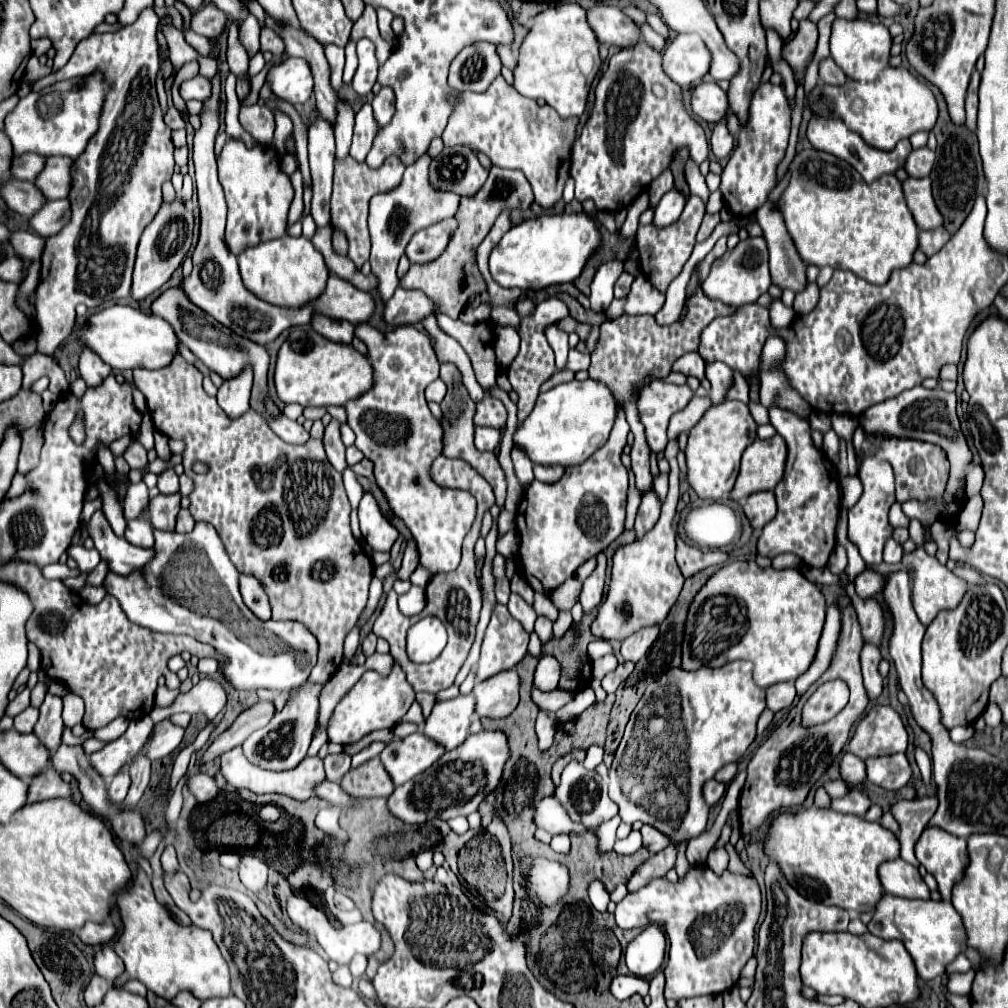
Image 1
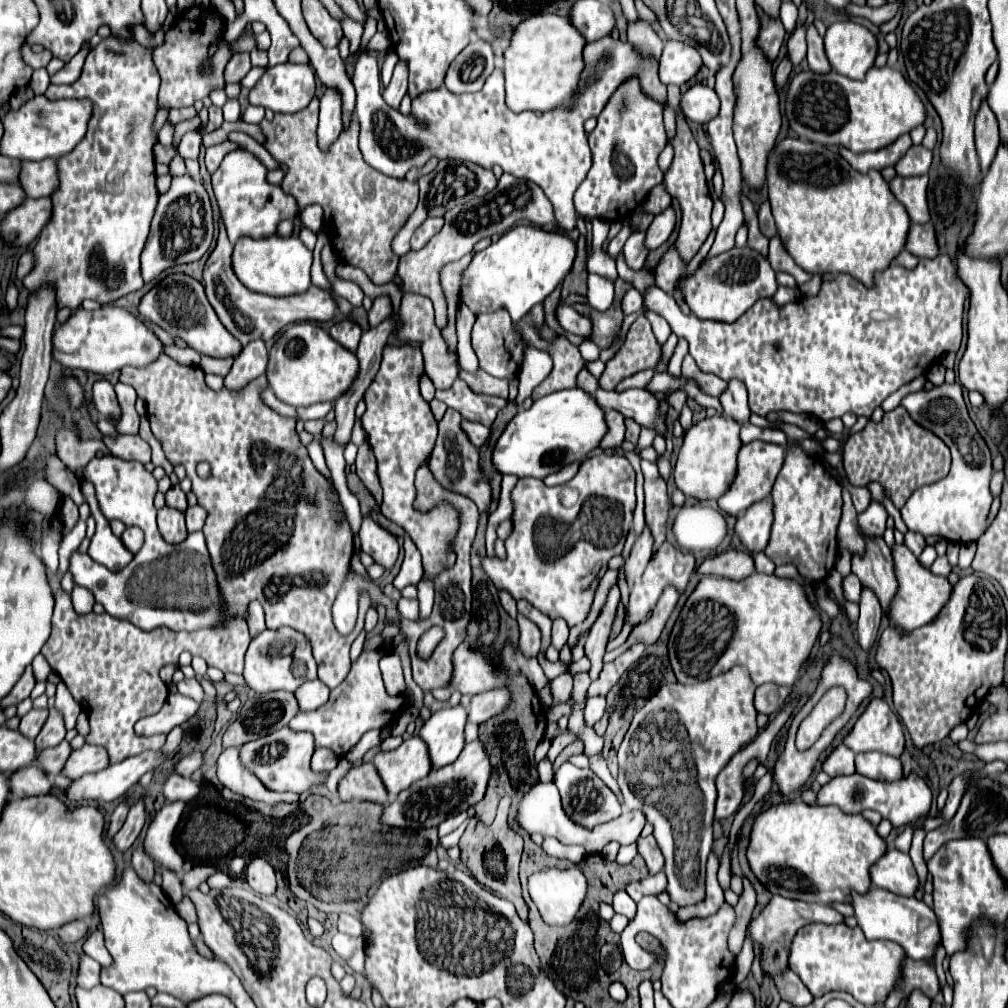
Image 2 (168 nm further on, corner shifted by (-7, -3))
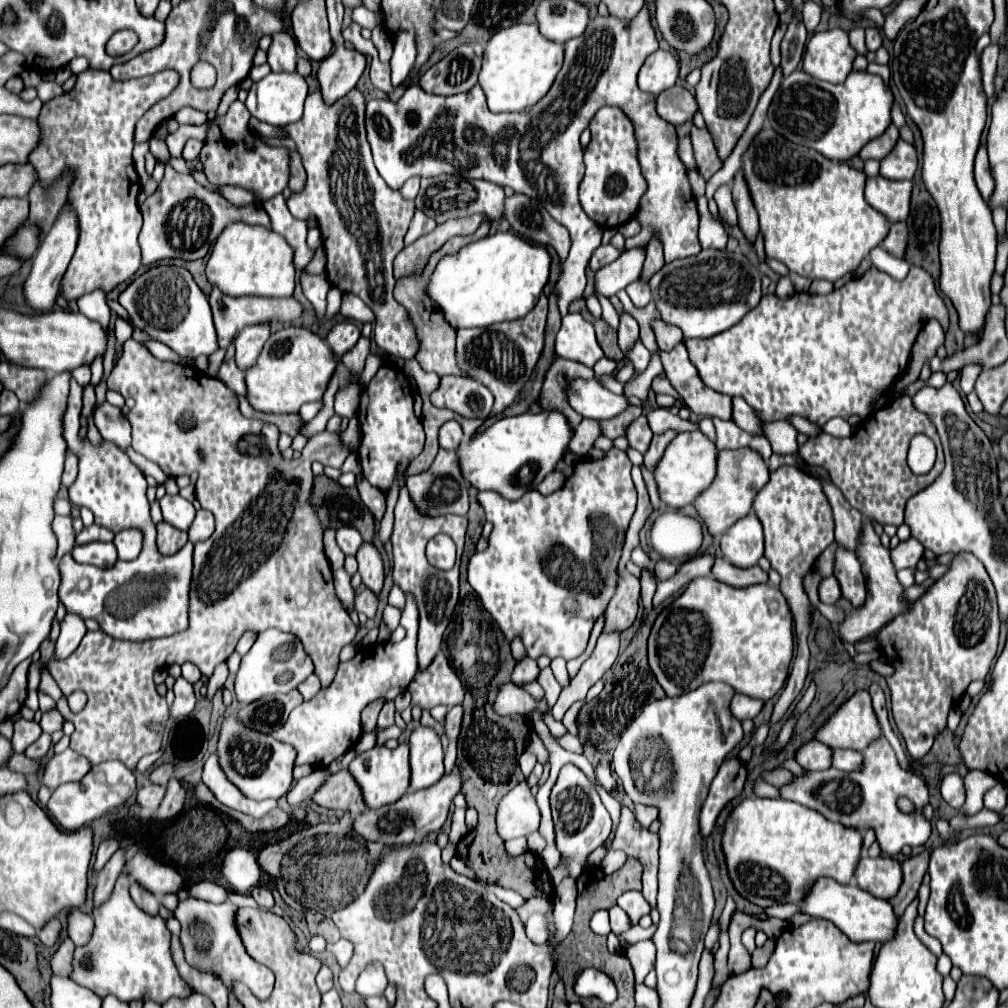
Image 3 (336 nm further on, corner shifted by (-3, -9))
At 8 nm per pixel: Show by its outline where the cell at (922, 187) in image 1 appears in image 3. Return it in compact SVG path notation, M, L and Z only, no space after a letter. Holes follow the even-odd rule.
M882 176L868 178L866 198L872 208L880 210L890 222L902 222L910 214L912 182L910 180L886 180Z

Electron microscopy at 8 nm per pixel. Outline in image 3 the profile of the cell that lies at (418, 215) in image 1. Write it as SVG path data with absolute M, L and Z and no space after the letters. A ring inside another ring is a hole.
M360 338L360 342L348 352L348 356L342 358L342 364L348 370L352 370L352 374L360 374L368 354L370 354L370 338Z

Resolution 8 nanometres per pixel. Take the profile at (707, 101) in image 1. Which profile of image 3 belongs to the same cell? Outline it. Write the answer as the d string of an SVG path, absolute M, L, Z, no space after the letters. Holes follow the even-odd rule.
M672 86L664 90L656 102L658 102L658 114L674 126L692 122L694 114L700 110L696 96L684 86Z

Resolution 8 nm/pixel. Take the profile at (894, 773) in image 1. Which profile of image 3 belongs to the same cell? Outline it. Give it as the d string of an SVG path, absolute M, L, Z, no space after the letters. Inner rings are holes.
M834 750L832 766L842 772L854 772L854 770L864 768L864 758L856 750Z

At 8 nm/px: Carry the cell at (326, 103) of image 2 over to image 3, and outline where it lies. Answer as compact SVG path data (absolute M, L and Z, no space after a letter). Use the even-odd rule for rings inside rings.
M334 48L334 52L320 64L318 82L322 98L328 106L346 96L358 82L366 68L366 56L354 48Z

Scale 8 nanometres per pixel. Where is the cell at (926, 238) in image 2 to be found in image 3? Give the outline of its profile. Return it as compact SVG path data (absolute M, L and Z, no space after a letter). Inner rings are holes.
M904 222L890 226L888 240L882 242L882 248L886 248L890 254L894 254L898 258L904 258L906 248L908 248L908 228L906 228Z

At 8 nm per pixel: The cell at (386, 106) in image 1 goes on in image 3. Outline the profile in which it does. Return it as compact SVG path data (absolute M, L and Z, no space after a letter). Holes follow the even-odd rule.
M408 32L398 34L398 38L394 42L394 54L390 60L392 84L402 84L406 80L406 76L410 74L410 70L414 66L414 58L416 58L416 44L414 44L412 34L408 34Z

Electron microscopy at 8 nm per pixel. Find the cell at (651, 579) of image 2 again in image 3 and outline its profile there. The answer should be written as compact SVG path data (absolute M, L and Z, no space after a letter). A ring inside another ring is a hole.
M664 558L656 562L656 578L658 578L658 580L668 580L668 578L672 578L676 572L678 572L678 566L676 566L674 562L668 562L668 560L664 560Z

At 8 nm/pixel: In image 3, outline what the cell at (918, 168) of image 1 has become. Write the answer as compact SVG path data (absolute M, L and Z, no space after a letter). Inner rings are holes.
M908 142L896 144L896 150L880 162L880 174L888 180L912 180L918 170L916 148Z

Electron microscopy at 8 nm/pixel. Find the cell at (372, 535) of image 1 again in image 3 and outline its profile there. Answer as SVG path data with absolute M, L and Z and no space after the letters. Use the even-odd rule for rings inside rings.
M362 542L358 554L358 572L362 574L362 582L376 594L380 594L384 584L384 560L378 548L372 542Z

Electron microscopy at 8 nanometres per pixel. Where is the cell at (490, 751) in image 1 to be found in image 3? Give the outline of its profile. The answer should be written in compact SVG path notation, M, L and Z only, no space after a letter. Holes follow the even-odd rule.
M454 768L450 774L442 776L434 786L424 788L424 790L416 790L416 792L406 792L398 802L376 808L376 810L366 810L364 814L360 814L354 820L354 828L356 832L370 840L370 842L380 842L386 846L400 846L400 844L412 844L412 842L420 842L424 836L440 832L452 800L456 798L456 794L462 792L462 774L458 768Z

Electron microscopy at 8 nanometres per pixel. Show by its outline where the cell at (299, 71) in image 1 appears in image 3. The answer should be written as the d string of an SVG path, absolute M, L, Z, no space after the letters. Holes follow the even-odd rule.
M270 72L252 84L246 108L262 122L286 126L300 120L306 96L308 86L298 72Z

